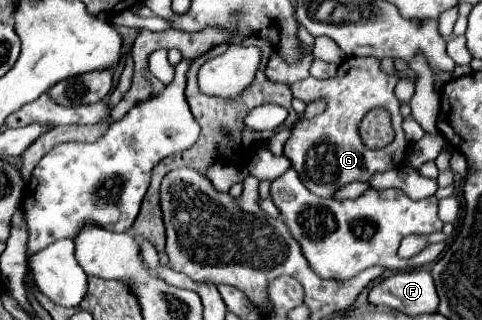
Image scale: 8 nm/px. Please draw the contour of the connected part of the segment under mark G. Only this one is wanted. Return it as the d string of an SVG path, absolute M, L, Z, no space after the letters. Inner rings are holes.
M349 57L339 65L337 75L331 79L321 81L307 77L299 83L299 89L291 85L293 97L301 99L303 103L317 99L327 101L325 111L313 119L301 119L295 125L289 141L283 145L283 155L289 157L291 167L299 173L299 179L311 193L331 199L343 185L351 181L369 181L375 173L399 169L405 165L409 143L401 129L403 117L399 113L399 101L393 93L397 79L399 77L395 75L385 75L379 69L379 61L375 57ZM377 107L383 107L391 113L395 139L383 149L369 149L361 141L359 123L371 109Z

